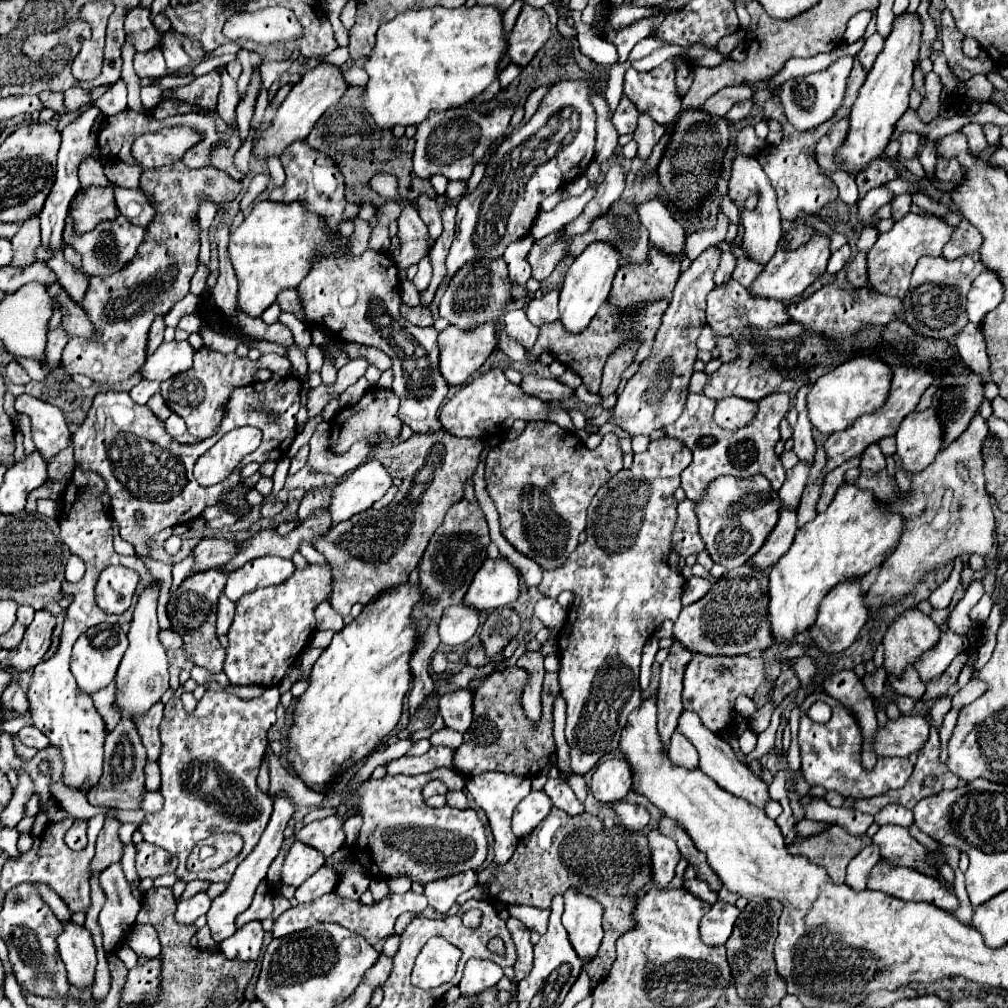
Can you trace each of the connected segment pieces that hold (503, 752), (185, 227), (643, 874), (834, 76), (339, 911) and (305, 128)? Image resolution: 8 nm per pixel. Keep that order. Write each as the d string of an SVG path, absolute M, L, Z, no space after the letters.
M506 667L504 671L494 671L486 681L482 681L474 689L474 717L472 727L464 733L464 743L454 751L454 769L462 777L470 775L480 775L484 771L502 771L502 773L516 773L524 777L536 777L542 773L542 769L548 765L550 755L556 751L556 743L552 737L552 709L554 701L560 695L558 689L558 675L556 673L546 673L544 675L544 685L542 685L542 717L536 723L528 723L528 715L524 715L522 709L522 693L524 693L524 683L528 683L528 671L520 667Z
M182 161L156 169L144 169L140 185L153 197L154 221L146 227L144 241L132 263L106 279L90 279L82 309L90 315L98 339L70 339L62 353L62 361L70 373L80 371L92 379L94 395L117 388L120 381L128 379L130 373L134 375L134 371L144 365L146 333L154 317L166 315L174 303L188 293L190 279L198 267L200 249L200 229L192 227L191 221L198 216L202 201L213 202L218 211L225 211L242 187L240 181L234 181L224 171L214 167L190 169Z
M552 809L550 815L530 835L518 841L512 859L504 865L490 863L480 871L478 883L484 889L484 901L498 905L532 905L546 909L554 895L576 887L594 897L604 907L604 939L596 959L586 967L592 987L606 979L614 959L616 939L632 929L632 909L636 891L650 881L648 839L644 833L628 831L620 825L606 829L596 815L580 813L566 817L564 811Z
M840 57L826 71L788 79L782 85L770 89L770 93L772 93L772 97L776 97L782 103L788 123L792 123L798 131L810 131L836 115L836 111L840 109L842 99L844 99L846 79L848 79L850 71L852 71L852 57Z
M406 891L404 895L396 895L396 893L390 893L388 897L380 899L380 901L374 901L372 905L364 905L362 901L352 901L352 899L344 899L336 893L328 893L328 895L322 895L320 899L316 901L308 901L308 903L300 903L298 907L292 907L288 911L284 911L276 923L274 923L274 937L284 937L284 935L290 935L290 933L296 933L296 931L304 931L308 927L312 927L314 923L318 921L332 921L332 923L340 923L342 927L362 935L370 945L374 945L376 941L384 939L384 937L390 937L394 935L394 923L398 919L398 915L402 915L404 911L412 911L412 913L422 913L426 909L426 897L424 895L418 895L414 891Z
M318 63L314 69L306 71L304 77L292 87L292 91L284 99L284 103L278 107L272 125L260 135L254 153L266 159L268 155L280 155L284 151L284 147L288 147L290 143L294 143L298 139L306 139L308 133L312 131L312 127L316 125L316 121L322 117L322 113L330 105L338 103L342 99L342 95L348 91L348 87L350 85L342 75L342 67L338 67L338 65Z

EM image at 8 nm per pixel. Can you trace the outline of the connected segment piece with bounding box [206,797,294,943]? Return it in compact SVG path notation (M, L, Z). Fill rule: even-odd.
M274 797L272 817L270 817L270 823L268 823L266 831L264 831L260 843L258 843L258 845L254 847L254 851L238 865L238 869L236 869L232 881L228 883L228 889L212 901L212 905L210 905L208 913L206 913L208 927L210 927L212 939L214 939L216 943L222 943L224 939L228 939L228 937L236 931L234 919L236 919L238 913L242 913L244 909L250 907L250 901L252 901L252 897L254 897L254 891L256 891L258 883L266 877L266 871L268 871L270 863L272 863L274 857L278 855L278 849L280 849L280 845L282 845L282 841L284 841L284 829L286 829L286 825L288 825L288 821L290 821L292 815L294 815L294 803L292 803L288 797Z

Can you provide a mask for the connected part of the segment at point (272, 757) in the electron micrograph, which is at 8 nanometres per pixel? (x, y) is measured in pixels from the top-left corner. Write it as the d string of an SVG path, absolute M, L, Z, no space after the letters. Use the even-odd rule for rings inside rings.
M266 747L264 757L268 759L268 769L270 769L270 795L282 791L296 805L318 805L318 803L322 803L324 795L308 789L298 777L288 775L288 771L282 767L278 755L274 751L270 751L270 747Z

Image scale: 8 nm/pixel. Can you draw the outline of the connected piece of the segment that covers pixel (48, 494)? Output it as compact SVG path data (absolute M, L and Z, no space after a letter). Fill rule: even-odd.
M60 482L45 483L39 488L29 493L25 505L25 511L33 513L36 511L37 501L39 499L56 500L64 492L66 485Z

